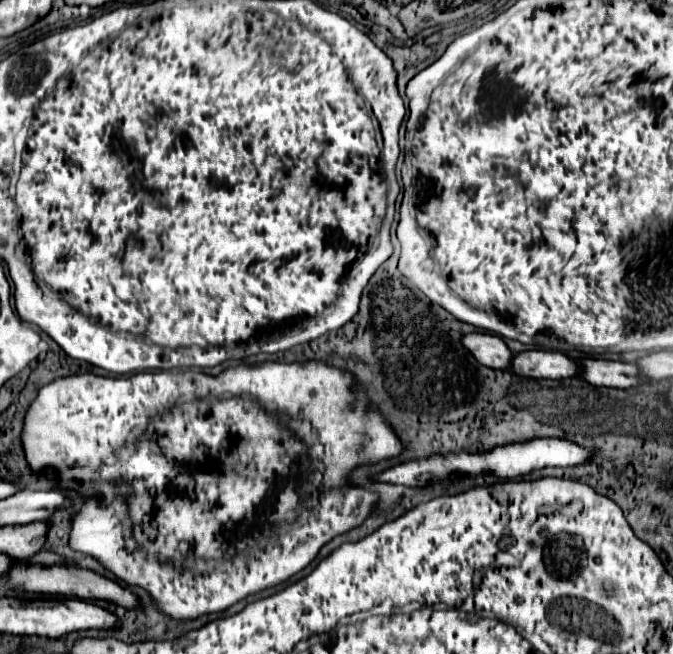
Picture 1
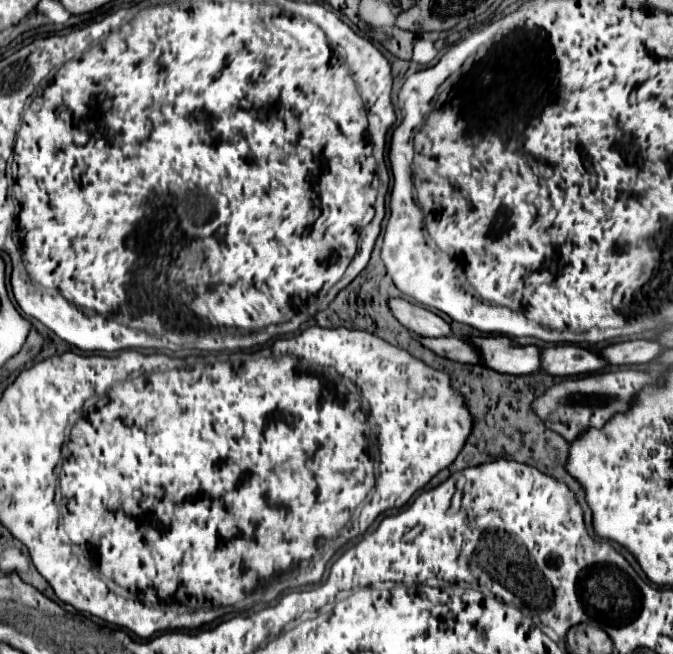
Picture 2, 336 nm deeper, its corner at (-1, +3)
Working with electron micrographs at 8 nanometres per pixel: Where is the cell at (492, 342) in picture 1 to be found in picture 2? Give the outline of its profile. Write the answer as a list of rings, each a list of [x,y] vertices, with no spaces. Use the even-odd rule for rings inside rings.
[[[394,298],[388,304],[390,304],[390,310],[394,312],[394,316],[400,320],[400,324],[404,324],[416,336],[444,338],[444,336],[452,334],[448,322],[444,322],[438,314],[434,314],[422,306],[410,304],[410,302],[400,300],[400,298]]]

